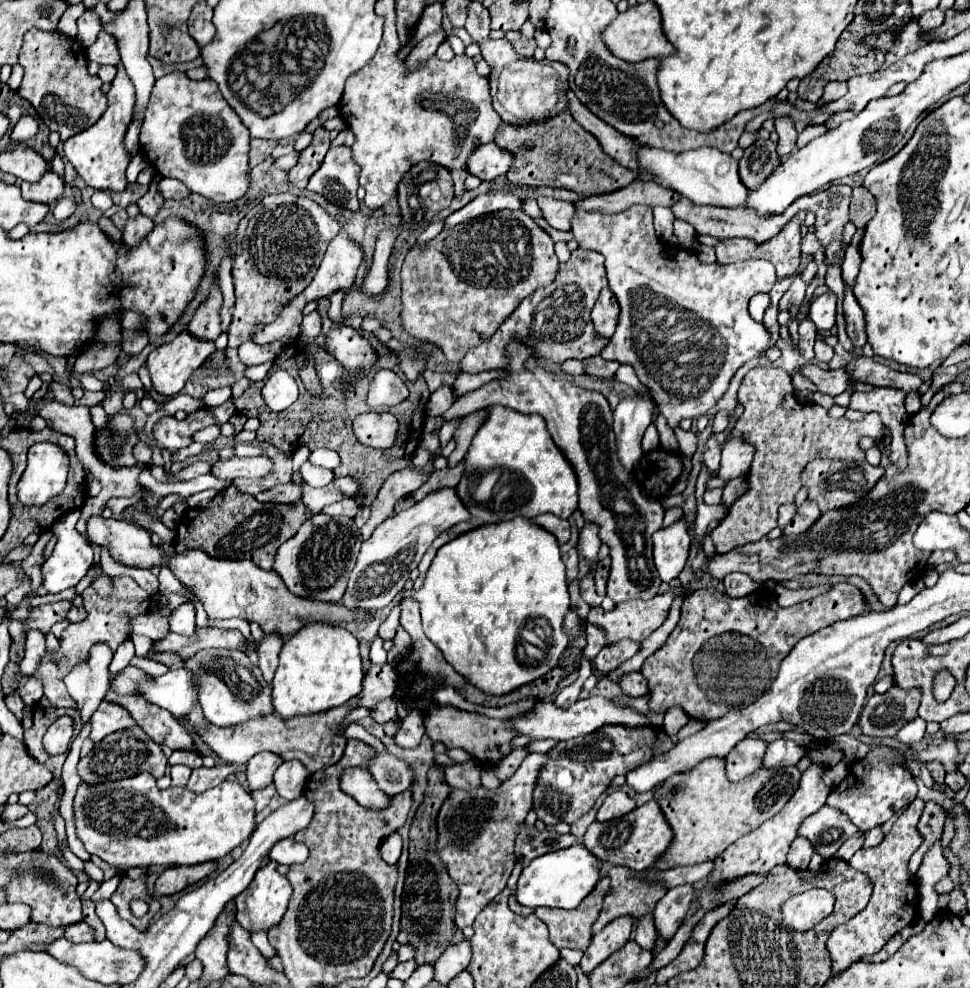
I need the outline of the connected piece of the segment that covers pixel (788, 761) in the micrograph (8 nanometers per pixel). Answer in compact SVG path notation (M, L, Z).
M772 741L766 749L764 755L764 767L786 767L786 765L796 765L804 757L806 749L802 749L794 741Z

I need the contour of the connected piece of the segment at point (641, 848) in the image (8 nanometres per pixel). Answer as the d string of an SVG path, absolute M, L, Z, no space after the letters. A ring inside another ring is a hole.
M648 801L624 817L618 817L618 819L606 821L606 823L594 821L584 835L584 845L594 855L598 855L602 861L606 861L610 865L624 865L634 871L644 871L644 869L652 867L660 855L666 853L666 849L672 845L672 839L674 839L674 833L670 829L662 809L658 807L656 801Z

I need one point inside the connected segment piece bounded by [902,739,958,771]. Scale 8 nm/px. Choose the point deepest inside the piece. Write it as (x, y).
(946, 753)

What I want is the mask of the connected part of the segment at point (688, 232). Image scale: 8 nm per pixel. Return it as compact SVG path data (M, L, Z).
M676 221L674 223L674 233L678 233L678 245L680 247L684 247L684 249L690 249L690 245L692 245L692 239L694 239L694 235L696 235L696 231L692 229L692 225L688 225L686 221Z

